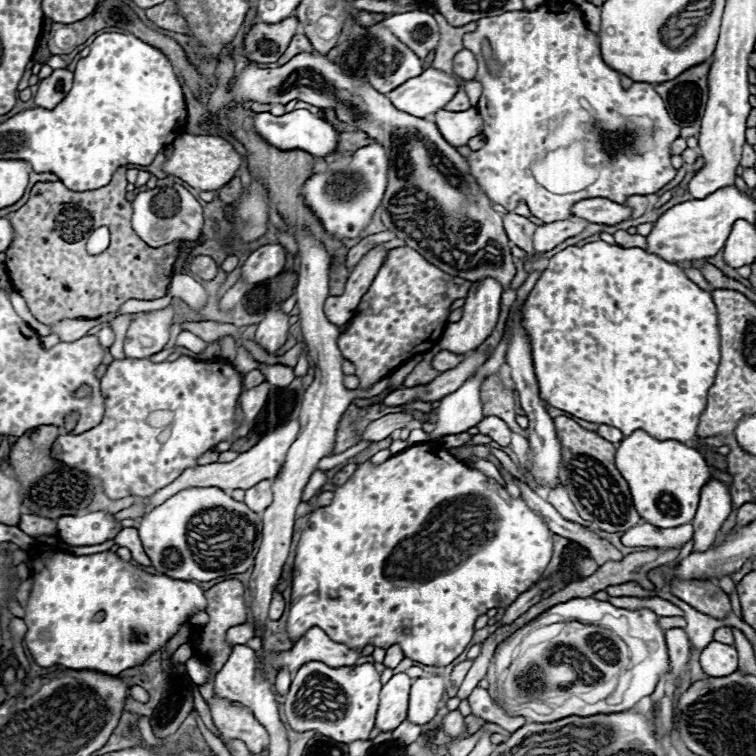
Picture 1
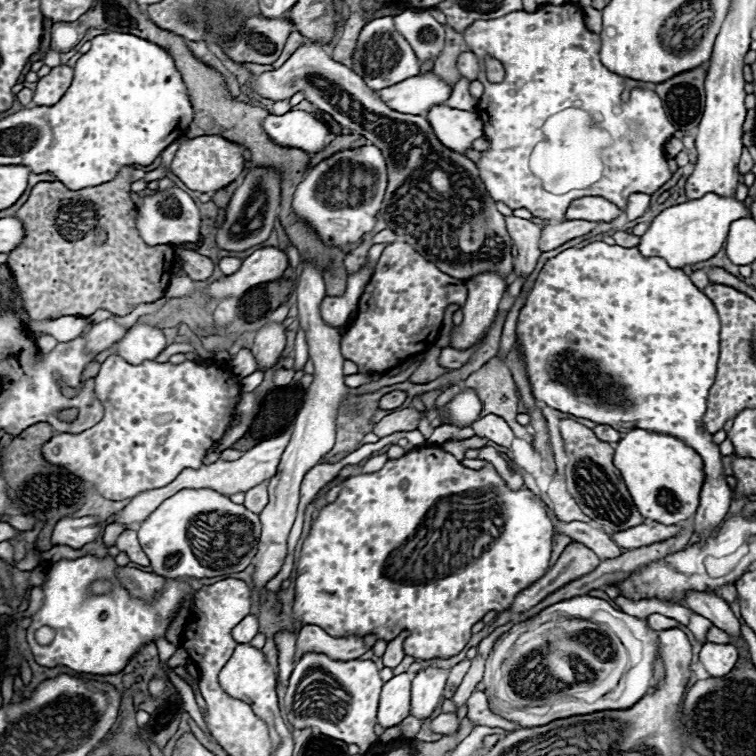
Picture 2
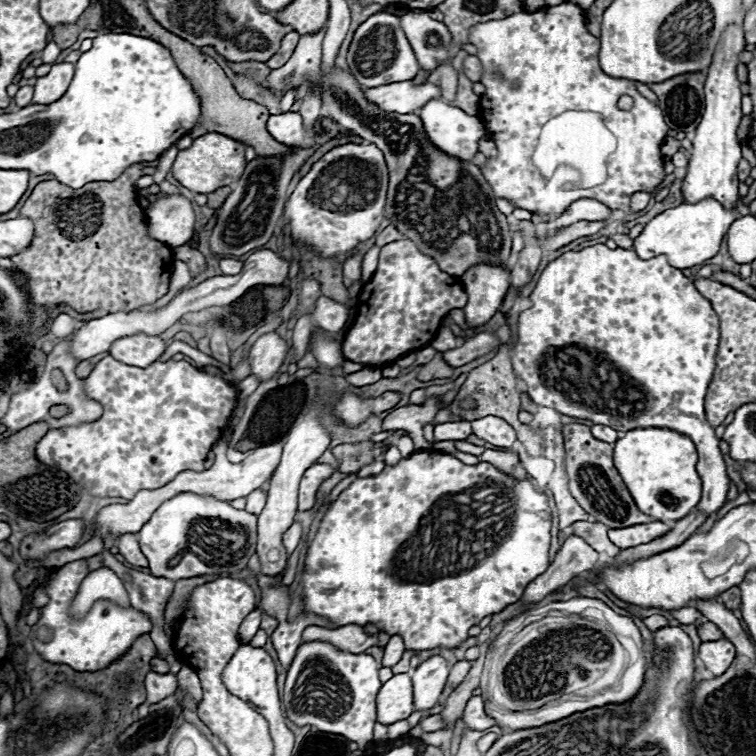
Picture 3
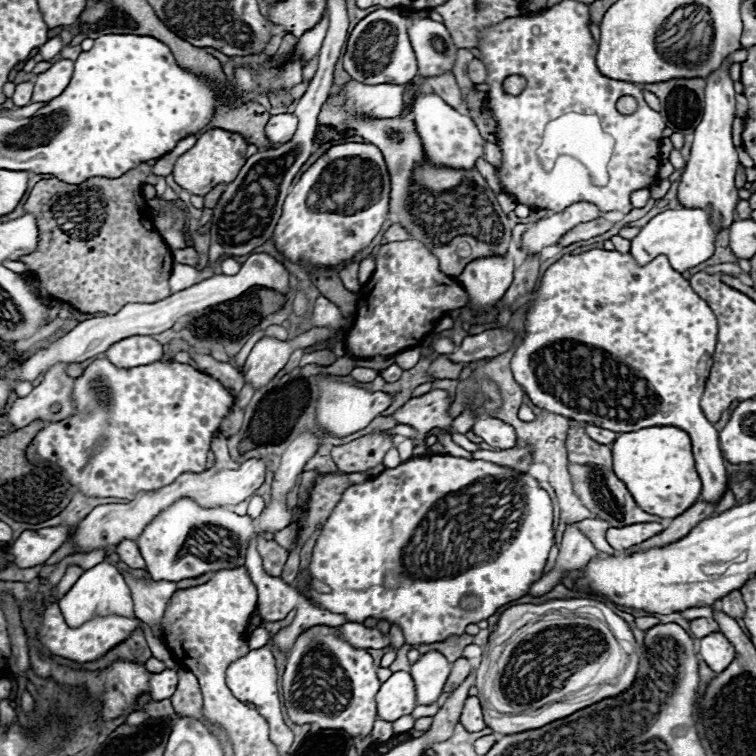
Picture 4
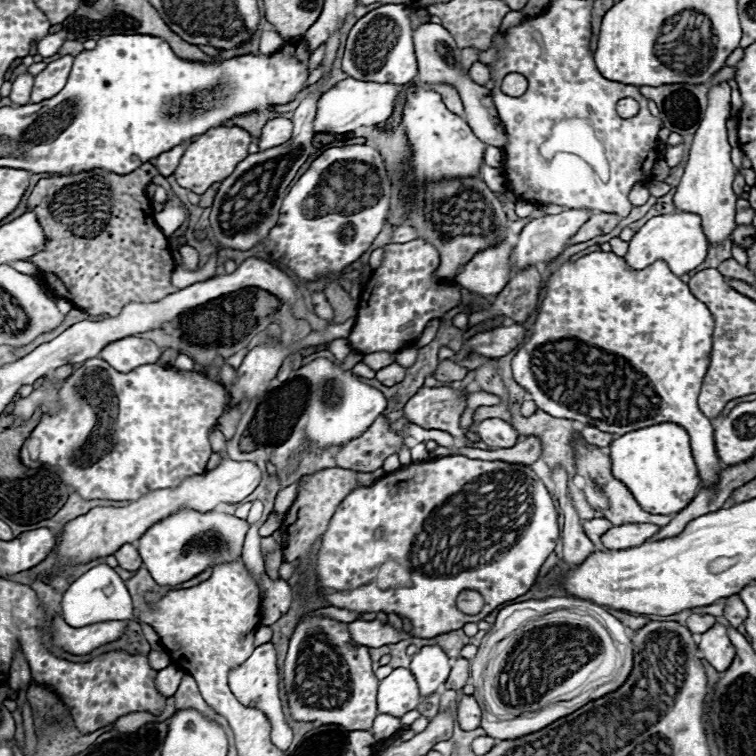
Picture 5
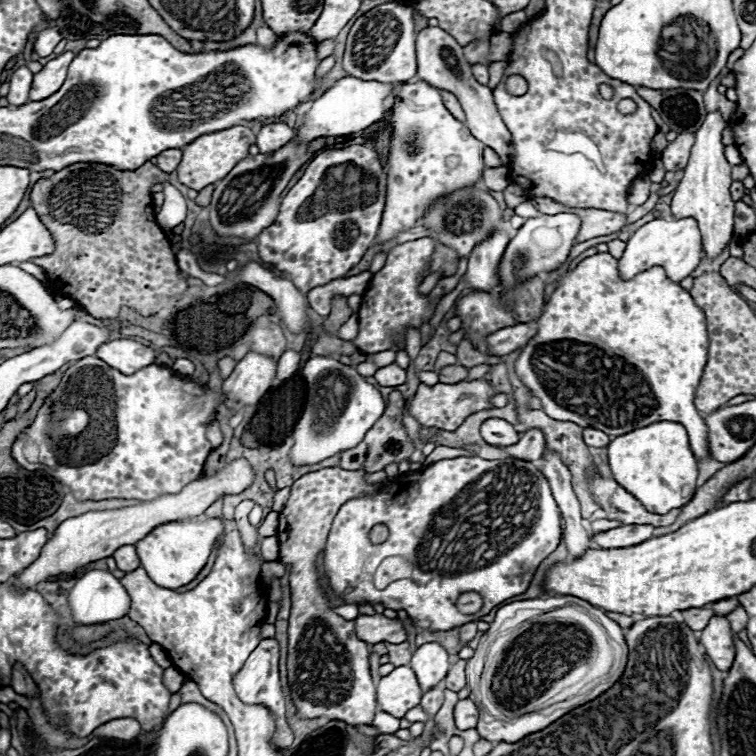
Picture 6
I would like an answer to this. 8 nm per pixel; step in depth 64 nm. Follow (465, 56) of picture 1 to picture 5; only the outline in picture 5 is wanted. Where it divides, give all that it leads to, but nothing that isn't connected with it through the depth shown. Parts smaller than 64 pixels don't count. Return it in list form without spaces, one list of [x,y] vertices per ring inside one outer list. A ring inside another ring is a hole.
[[[474,62],[468,74],[470,74],[470,78],[472,78],[476,84],[486,84],[486,82],[490,80],[490,70],[488,70],[488,66],[482,64],[482,62]]]

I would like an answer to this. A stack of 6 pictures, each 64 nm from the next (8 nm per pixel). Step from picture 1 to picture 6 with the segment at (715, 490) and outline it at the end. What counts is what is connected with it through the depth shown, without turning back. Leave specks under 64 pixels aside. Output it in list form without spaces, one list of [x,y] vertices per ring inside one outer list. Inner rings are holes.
[[[598,252],[584,258],[558,280],[536,322],[538,332],[522,348],[514,370],[524,386],[542,402],[542,410],[550,418],[576,422],[582,428],[598,428],[608,436],[622,436],[654,422],[678,422],[688,430],[694,456],[710,460],[708,426],[694,406],[696,388],[708,362],[706,314],[688,290],[666,276],[662,266],[652,266],[624,280],[618,272],[618,258],[612,254]]]

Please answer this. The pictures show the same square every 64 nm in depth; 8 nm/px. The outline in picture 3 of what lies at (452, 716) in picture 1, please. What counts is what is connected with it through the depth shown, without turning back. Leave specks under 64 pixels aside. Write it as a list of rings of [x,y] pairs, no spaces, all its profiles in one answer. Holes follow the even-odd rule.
[[[430,716],[430,718],[424,718],[422,722],[420,722],[420,726],[426,730],[426,732],[438,732],[438,730],[444,730],[446,728],[446,724],[444,724],[444,720],[442,720],[442,716]]]

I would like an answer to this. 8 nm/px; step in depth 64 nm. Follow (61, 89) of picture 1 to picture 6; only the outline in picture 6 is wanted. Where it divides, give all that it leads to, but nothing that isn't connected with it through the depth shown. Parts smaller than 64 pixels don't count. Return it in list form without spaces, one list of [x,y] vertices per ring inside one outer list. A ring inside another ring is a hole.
[[[64,52],[58,58],[50,60],[38,74],[34,74],[30,100],[38,102],[38,100],[44,100],[44,98],[52,96],[54,92],[58,92],[58,88],[66,80],[66,72],[68,72],[68,66],[70,66],[72,60],[74,60],[74,54]]]

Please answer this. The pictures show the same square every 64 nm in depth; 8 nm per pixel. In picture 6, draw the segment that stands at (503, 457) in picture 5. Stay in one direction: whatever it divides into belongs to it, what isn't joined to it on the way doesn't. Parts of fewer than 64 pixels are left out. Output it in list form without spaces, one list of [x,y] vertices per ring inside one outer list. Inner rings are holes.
[[[540,430],[524,432],[524,436],[514,446],[504,448],[504,452],[510,458],[534,462],[534,460],[542,458],[542,454],[544,454],[544,434]],[[436,446],[432,454],[426,456],[426,462],[424,464],[434,464],[438,460],[444,460],[444,458],[456,458],[456,456],[476,456],[478,452],[470,452],[470,450],[464,450],[464,448],[450,448],[450,446]]]

